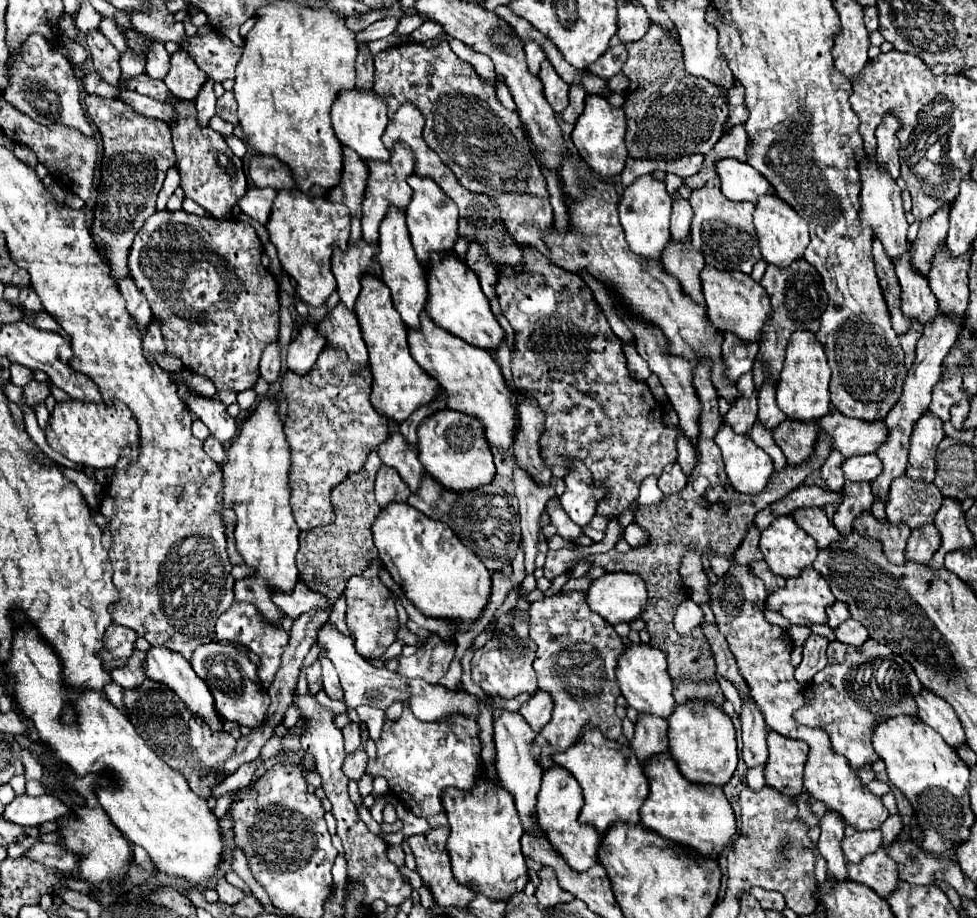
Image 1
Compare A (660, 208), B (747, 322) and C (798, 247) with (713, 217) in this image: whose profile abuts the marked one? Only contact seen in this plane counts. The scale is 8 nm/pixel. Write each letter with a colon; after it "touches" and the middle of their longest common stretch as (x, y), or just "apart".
A: apart
B: touches (727, 270)
C: touches (754, 231)

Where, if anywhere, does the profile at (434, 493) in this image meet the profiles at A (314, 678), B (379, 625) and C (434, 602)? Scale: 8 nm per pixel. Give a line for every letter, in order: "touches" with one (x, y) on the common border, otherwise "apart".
A: apart
B: apart
C: touches (453, 532)

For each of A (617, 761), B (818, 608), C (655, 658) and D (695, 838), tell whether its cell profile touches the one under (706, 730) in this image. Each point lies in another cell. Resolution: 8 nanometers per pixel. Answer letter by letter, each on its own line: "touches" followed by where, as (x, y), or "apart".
A: apart
B: apart
C: touches (672, 712)
D: touches (687, 778)

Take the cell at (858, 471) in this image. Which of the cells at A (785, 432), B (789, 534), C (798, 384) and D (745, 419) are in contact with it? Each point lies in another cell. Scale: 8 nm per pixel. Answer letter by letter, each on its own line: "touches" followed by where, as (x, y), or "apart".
A: apart
B: apart
C: apart
D: apart

